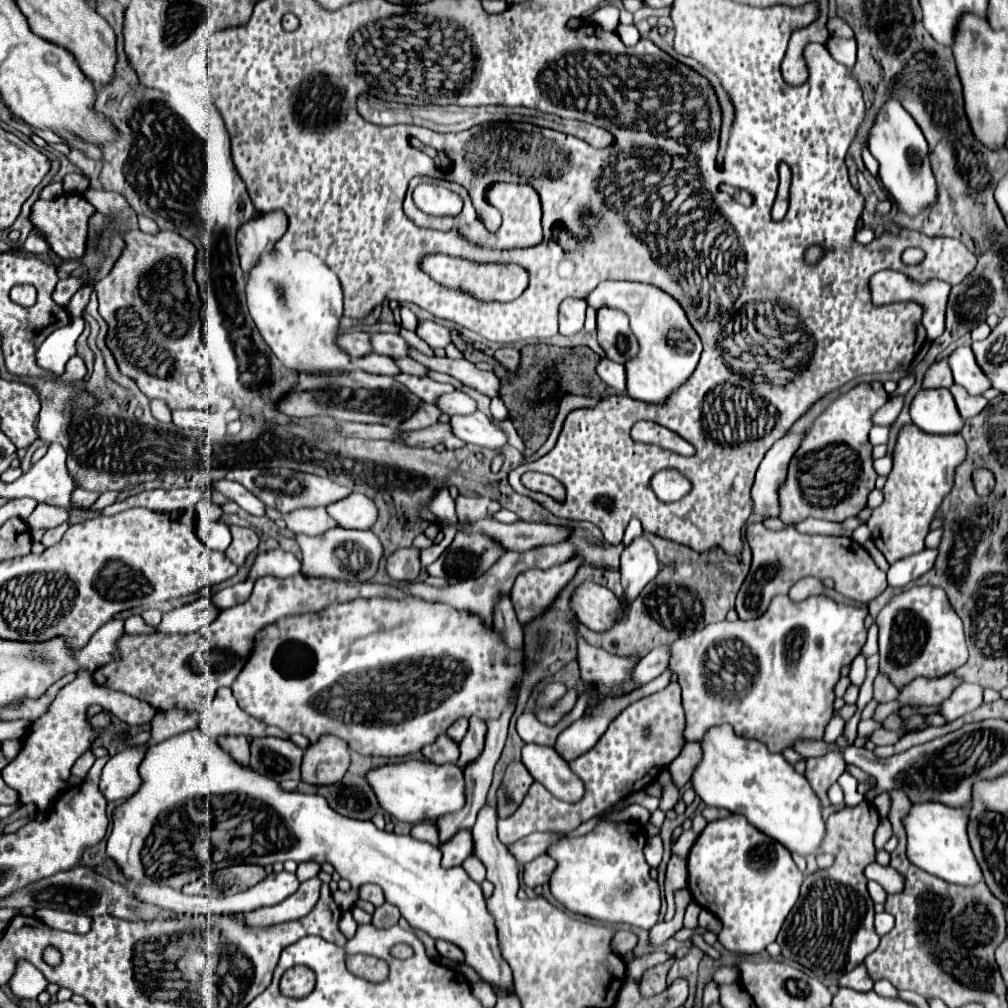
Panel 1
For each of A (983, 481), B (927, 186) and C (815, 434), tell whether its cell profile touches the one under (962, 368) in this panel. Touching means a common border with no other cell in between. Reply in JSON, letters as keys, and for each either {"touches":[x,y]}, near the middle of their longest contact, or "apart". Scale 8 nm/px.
{"A":"apart","B":"apart","C":"apart"}

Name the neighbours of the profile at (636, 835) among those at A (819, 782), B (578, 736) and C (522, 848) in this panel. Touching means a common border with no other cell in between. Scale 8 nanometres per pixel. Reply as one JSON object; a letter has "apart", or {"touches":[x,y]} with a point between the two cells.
{"A":"apart","B":"apart","C":{"touches":[555,843]}}

